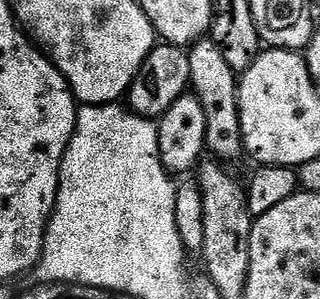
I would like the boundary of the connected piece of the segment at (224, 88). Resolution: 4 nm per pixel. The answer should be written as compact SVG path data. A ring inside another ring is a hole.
M205 37L187 48L188 64L190 65L191 94L195 95L202 105L202 113L206 113L206 141L205 148L217 160L236 159L245 154L242 141L242 121L238 117L238 73L230 69L226 57L216 47L216 42L210 37Z

